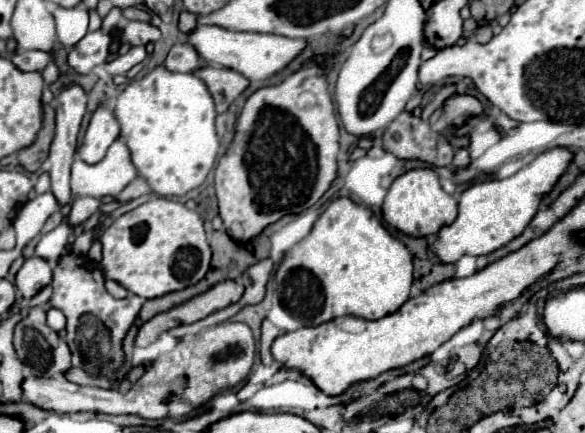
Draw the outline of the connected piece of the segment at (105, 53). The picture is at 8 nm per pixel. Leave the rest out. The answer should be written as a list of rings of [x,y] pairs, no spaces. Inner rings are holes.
[[[89,32],[71,52],[69,52],[69,64],[79,74],[87,74],[95,66],[103,64],[109,58],[109,46],[111,46],[113,34],[111,32]]]

